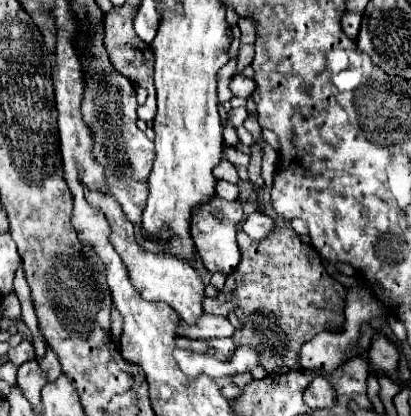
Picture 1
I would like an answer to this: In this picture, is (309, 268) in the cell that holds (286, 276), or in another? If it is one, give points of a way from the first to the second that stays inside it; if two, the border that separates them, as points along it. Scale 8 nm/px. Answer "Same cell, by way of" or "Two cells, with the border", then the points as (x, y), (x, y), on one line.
Same cell, by way of (296, 269)

